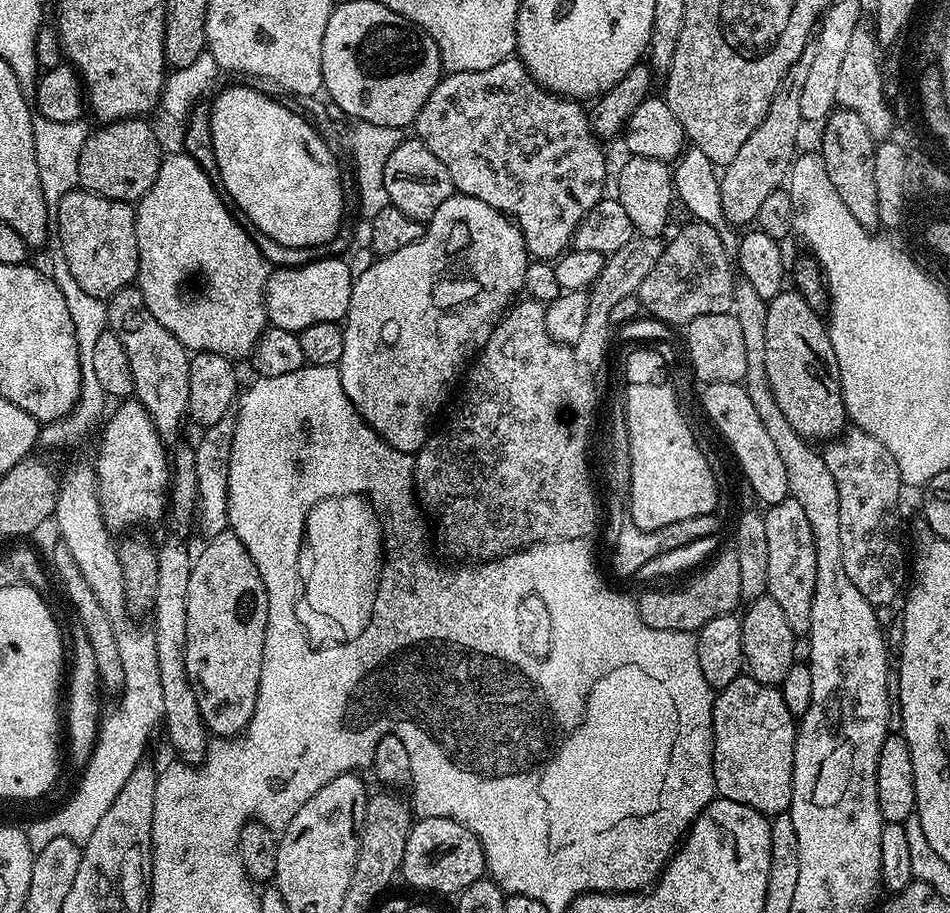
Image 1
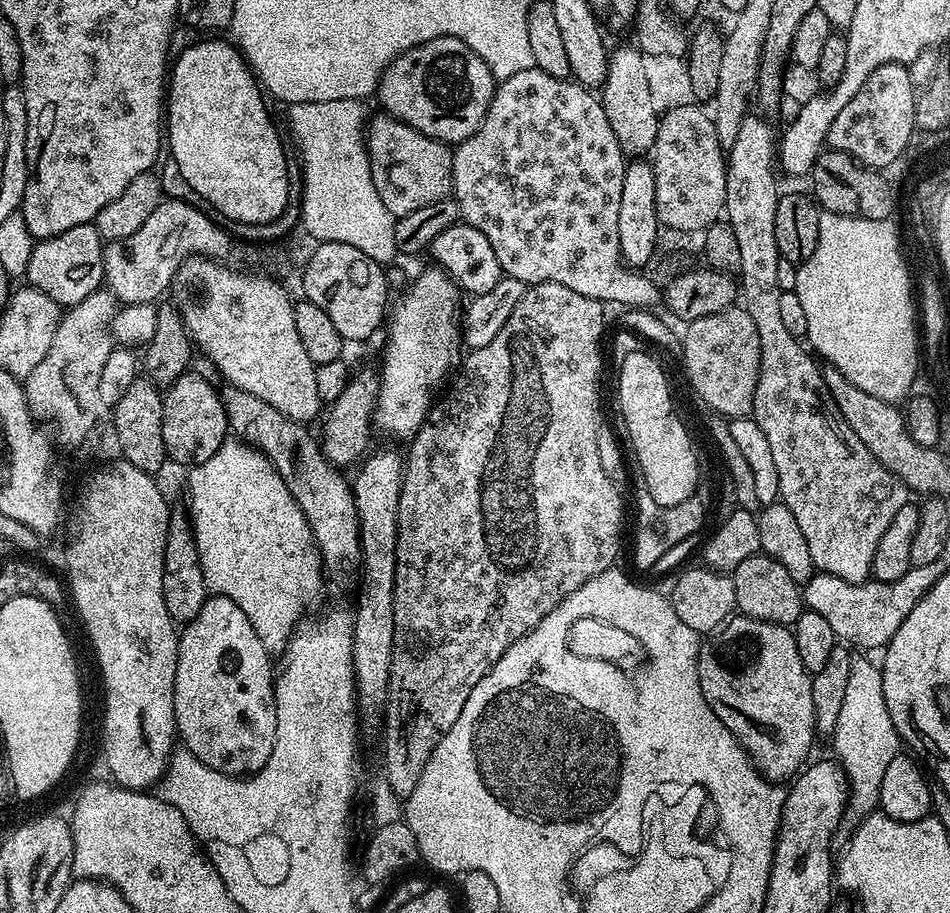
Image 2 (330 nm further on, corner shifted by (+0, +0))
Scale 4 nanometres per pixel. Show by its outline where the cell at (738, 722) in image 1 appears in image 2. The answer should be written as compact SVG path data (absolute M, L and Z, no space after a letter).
M743 614L733 615L701 643L698 682L702 686L706 702L710 702L710 710L714 710L718 718L722 718L726 730L734 734L734 738L744 747L748 759L764 779L784 782L784 779L787 781L795 777L805 767L816 730L814 698L810 694L812 678L806 666L802 666L791 627L762 622Z

